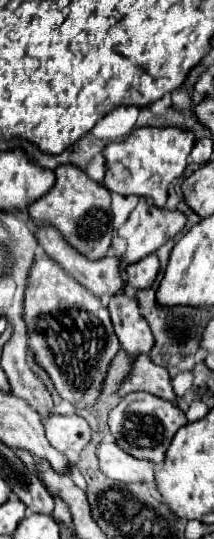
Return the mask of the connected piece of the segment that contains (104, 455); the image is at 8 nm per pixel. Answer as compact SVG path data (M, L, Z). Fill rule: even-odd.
M103 442L97 448L97 456L99 456L99 468L101 472L105 472L105 476L117 482L147 482L155 486L153 462L129 456L127 452L117 448L117 444L107 442Z

